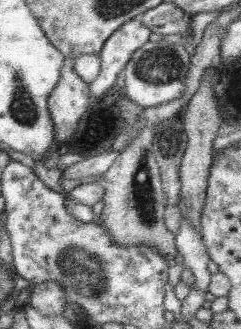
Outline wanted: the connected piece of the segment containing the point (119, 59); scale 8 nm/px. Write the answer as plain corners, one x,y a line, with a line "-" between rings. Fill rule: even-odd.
132,18
106,40
99,54
101,64
99,74
89,84
91,96
102,98
116,87
118,74
124,71
124,66
128,64
136,49
148,42
150,34
151,30
140,20

